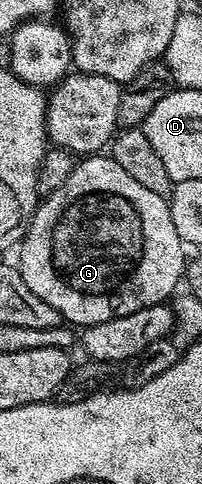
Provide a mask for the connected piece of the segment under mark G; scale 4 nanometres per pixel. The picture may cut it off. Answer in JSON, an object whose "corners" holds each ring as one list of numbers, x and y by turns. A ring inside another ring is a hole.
{"corners":[[111,155,85,156,70,179,37,204,18,252,18,268,22,279,26,279,26,287,38,299,46,299,65,322,73,321,68,323,79,327,106,323,106,319,165,304,167,297,177,292,176,284,181,284,186,273,186,246,174,229,169,202,126,175]]}

